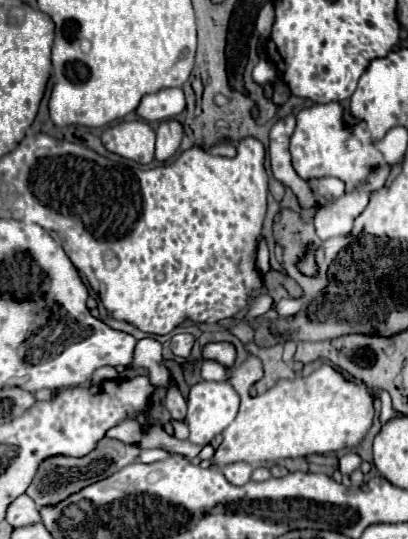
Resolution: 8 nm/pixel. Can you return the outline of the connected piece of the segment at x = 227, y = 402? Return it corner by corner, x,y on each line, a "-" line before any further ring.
198,382
190,388
188,416
190,442
210,444
236,418
240,396
228,382

